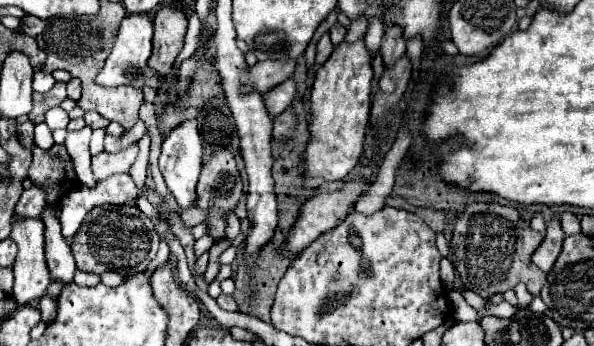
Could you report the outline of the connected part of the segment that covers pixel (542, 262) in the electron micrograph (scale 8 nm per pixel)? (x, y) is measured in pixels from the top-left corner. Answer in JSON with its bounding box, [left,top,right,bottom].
[532,214,564,272]

